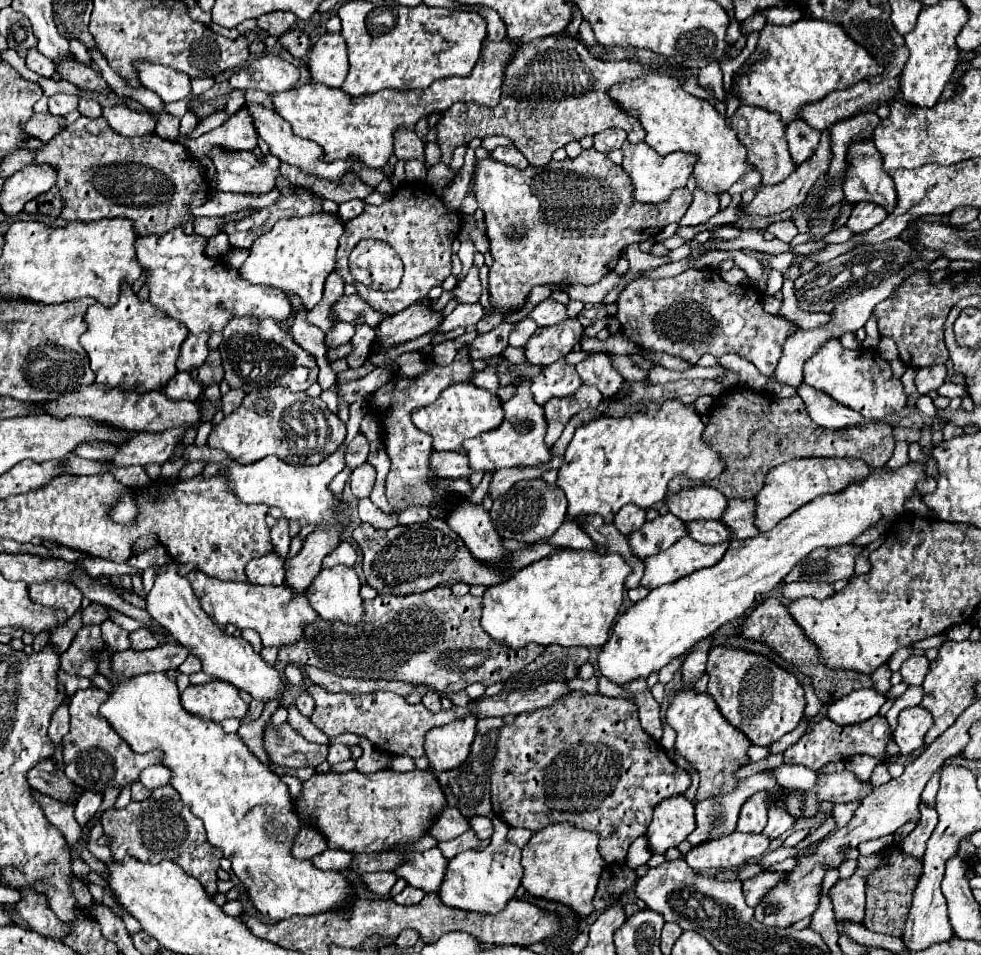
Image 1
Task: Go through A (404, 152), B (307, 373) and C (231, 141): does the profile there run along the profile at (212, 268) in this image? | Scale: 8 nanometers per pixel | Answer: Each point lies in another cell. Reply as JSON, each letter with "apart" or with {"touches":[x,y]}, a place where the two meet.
{"A":"apart","B":{"touches":[253,316]},"C":"apart"}

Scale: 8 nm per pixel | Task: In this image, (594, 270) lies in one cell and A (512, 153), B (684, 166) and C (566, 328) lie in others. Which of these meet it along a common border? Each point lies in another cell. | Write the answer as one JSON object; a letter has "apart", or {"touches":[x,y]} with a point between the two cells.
{"A":{"touches":[508,164]},"B":{"touches":[640,200]},"C":"apart"}

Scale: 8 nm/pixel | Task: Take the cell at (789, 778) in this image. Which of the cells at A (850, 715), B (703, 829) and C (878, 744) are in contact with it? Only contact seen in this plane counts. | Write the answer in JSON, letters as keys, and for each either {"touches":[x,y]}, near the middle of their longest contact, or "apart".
{"A":"apart","B":{"touches":[771,776]},"C":{"touches":[801,764]}}

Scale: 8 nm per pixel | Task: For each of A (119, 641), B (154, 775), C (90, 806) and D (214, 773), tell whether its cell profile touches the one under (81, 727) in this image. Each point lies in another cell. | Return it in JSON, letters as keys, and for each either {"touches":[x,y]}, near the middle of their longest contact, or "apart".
{"A":"apart","B":{"touches":[145,768]},"C":{"touches":[93,791]},"D":{"touches":[121,736]}}

